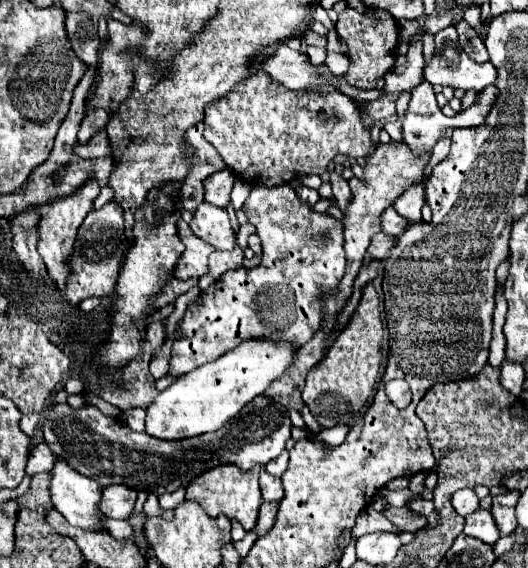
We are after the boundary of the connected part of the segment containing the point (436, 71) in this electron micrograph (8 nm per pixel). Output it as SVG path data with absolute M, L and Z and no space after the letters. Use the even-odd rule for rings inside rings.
M442 32L436 36L436 44L438 50L434 54L434 58L430 62L426 62L424 66L424 80L430 84L440 84L440 86L450 86L450 88L460 88L460 90L476 90L480 92L482 88L486 88L486 84L494 84L496 82L496 68L486 62L486 64L476 64L474 60L470 60L460 46L456 44L456 52L452 50L452 54L456 54L454 60L444 60L440 50L444 48L442 40Z

